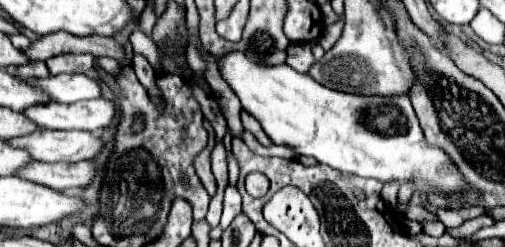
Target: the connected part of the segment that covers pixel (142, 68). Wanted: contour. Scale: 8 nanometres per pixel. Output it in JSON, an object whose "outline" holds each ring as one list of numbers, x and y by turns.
{"outline":[[135,54,135,58,133,58,133,70,135,70,139,82,151,92,151,98,155,102,161,102,161,98,157,94,157,86,155,86,155,70,147,62,147,58,143,58,141,54]]}

